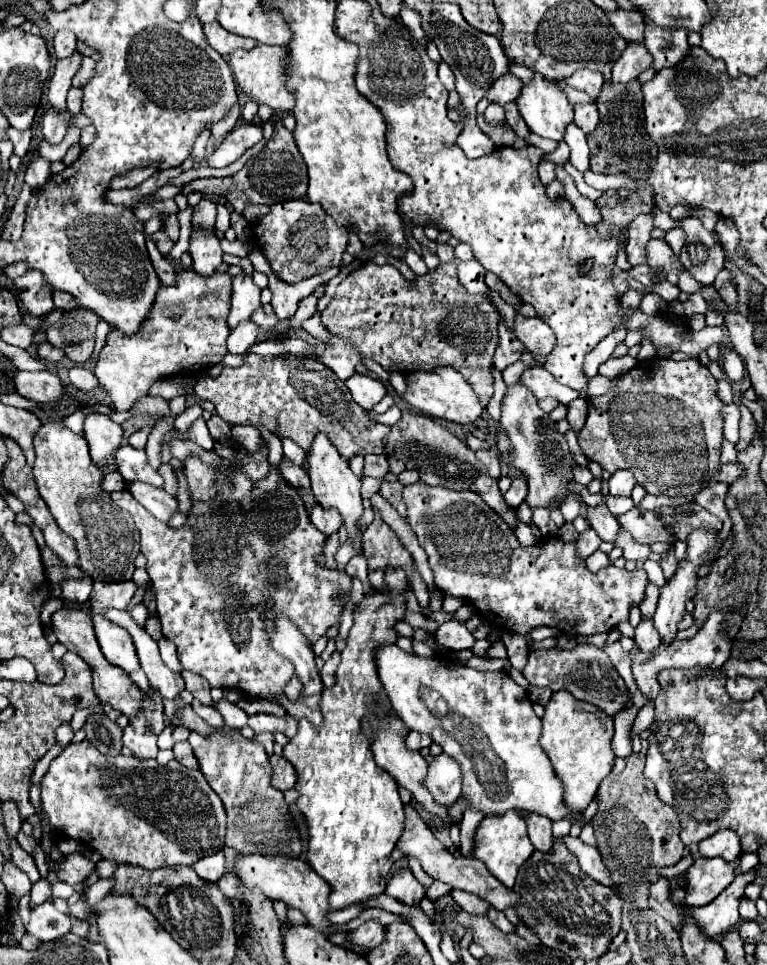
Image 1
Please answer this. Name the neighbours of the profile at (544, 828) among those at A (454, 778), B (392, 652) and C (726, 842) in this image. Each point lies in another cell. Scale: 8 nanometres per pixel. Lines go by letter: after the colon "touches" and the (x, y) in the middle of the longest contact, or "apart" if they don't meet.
A: apart
B: touches (537, 814)
C: apart

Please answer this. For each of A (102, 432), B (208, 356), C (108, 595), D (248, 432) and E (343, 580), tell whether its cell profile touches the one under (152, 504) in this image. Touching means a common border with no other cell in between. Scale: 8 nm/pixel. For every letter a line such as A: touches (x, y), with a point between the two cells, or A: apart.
A: apart
B: apart
C: apart
D: apart
E: touches (137, 501)

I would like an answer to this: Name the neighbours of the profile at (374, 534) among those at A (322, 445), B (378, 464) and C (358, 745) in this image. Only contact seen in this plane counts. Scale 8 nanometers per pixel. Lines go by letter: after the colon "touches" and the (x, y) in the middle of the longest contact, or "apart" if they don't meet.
A: touches (361, 537)
B: apart
C: touches (396, 568)

